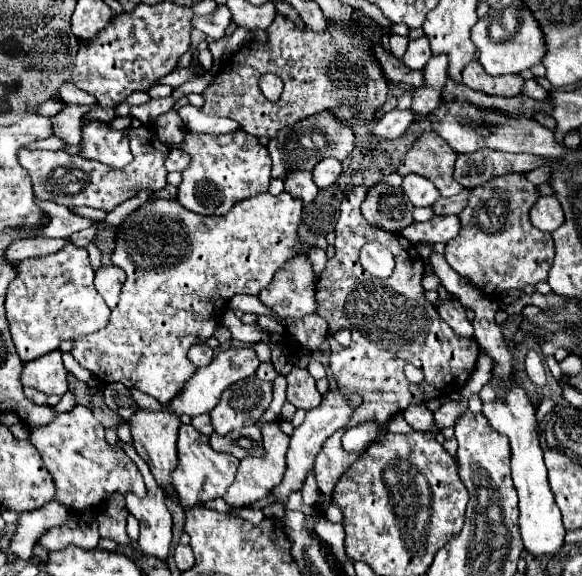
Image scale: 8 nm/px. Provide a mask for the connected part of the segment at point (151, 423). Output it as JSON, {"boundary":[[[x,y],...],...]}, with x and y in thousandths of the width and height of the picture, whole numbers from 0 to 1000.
{"boundary":[[[285,705],[275,715],[261,715],[251,708],[237,708],[220,733],[227,743],[227,760],[230,760],[230,778],[244,792],[244,799],[258,809],[258,819],[265,833],[271,837],[275,851],[282,854],[285,865],[302,861],[302,847],[296,840],[296,819],[306,813],[306,781],[302,781],[302,764],[306,764],[306,743],[309,743],[309,726],[285,715]]]}

